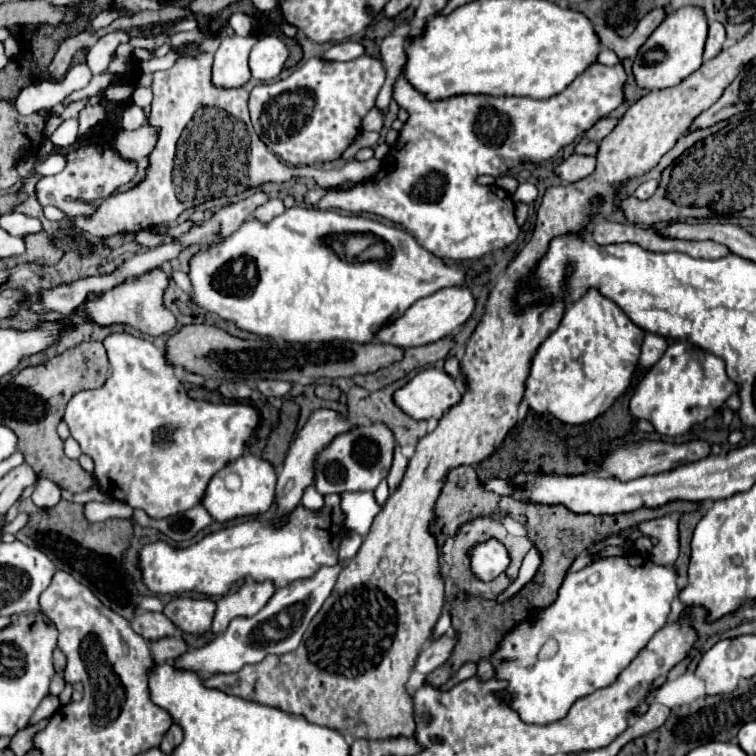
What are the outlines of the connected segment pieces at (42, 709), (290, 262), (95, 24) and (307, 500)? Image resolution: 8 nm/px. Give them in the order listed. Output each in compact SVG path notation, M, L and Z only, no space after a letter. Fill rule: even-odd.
M48 694L38 706L34 715L32 716L29 725L38 723L39 721L51 717L60 707L60 702L57 696Z
M289 208L285 210L281 216L273 218L269 224L261 224L259 220L251 218L247 220L235 234L231 234L225 242L221 244L215 244L215 246L209 246L207 252L199 252L191 262L191 272L189 272L189 278L191 278L191 284L193 284L193 300L203 306L205 310L209 312L215 312L219 314L223 320L229 320L233 322L237 328L241 330L247 330L247 332L253 332L257 336L263 336L263 338L283 338L285 342L301 342L301 344L307 344L307 342L333 342L333 340L347 340L347 342L373 342L378 330L381 330L387 322L393 322L397 318L401 318L405 314L405 310L417 302L419 298L425 298L425 296L431 296L433 292L437 292L439 288L445 288L445 286L455 286L455 284L463 284L465 282L465 270L459 268L459 270L453 270L447 262L443 262L441 258L437 258L435 254L423 250L405 230L396 225L383 223L379 220L374 220L364 215L358 216L345 216L345 214L339 213L337 210L317 210L317 208ZM333 234L375 234L377 238L381 238L383 242L391 244L393 248L393 256L389 262L377 262L377 260L371 260L371 262L347 262L347 260L341 260L335 250L329 246L329 238Z
M105 10L105 12L101 12L97 18L93 18L93 22L89 26L89 32L97 32L97 30L109 26L115 18L119 18L123 14L125 14L125 10Z
M309 486L303 494L303 500L301 500L303 508L311 510L311 512L319 512L323 506L325 506L325 496L321 492L317 492L315 486Z

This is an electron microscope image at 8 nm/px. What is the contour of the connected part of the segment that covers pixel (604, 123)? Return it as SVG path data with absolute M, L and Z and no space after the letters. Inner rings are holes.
M601 118L585 136L587 136L589 140L601 142L605 136L609 136L609 132L613 132L613 128L617 126L617 122L619 122L619 120L615 120L615 118Z

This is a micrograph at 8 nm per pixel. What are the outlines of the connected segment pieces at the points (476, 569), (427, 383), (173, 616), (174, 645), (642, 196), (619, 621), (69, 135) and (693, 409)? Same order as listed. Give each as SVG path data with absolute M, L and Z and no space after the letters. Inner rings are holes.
M489 538L475 544L467 552L467 556L469 556L473 578L481 582L495 580L499 574L503 574L509 568L511 562L507 548L497 538Z
M429 368L419 372L409 384L393 394L393 400L415 420L441 418L449 408L461 402L463 392L447 372Z
M177 596L165 606L163 614L183 632L205 634L207 630L211 630L215 602L211 598Z
M181 634L151 642L151 654L155 662L173 662L177 660L177 656L183 656L185 652L187 652L187 644Z
M647 180L647 182L643 182L643 184L637 188L635 196L637 196L639 200L647 200L647 198L651 198L651 196L655 194L657 186L659 186L659 182L657 182L657 180Z
M597 556L583 570L567 572L557 600L545 608L537 622L519 624L513 632L503 638L501 648L491 656L495 666L495 676L507 680L507 690L503 696L511 702L521 716L521 720L529 724L551 724L553 720L561 720L567 716L571 704L595 692L597 688L609 686L623 668L647 646L657 630L661 630L667 622L667 614L671 610L671 602L677 596L677 574L671 566L659 566L651 558L643 558L639 566L633 566L629 556ZM547 640L557 640L559 648L553 656L539 656L541 648Z
M71 118L71 120L65 120L65 122L53 132L51 140L53 140L55 146L67 148L67 146L71 146L71 144L77 140L75 136L77 136L77 118Z
M679 340L673 342L661 360L641 378L629 400L629 410L635 418L649 420L659 434L675 438L687 434L695 424L711 418L735 392L737 386L729 380L725 362L719 356Z

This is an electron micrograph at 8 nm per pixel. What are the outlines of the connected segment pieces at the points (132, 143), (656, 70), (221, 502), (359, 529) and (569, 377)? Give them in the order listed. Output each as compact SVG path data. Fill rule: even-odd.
M143 124L139 130L133 130L133 132L127 132L127 130L119 130L115 136L113 136L113 150L119 152L121 156L125 156L127 160L133 160L139 168L137 178L141 178L145 174L145 164L147 164L147 154L153 150L157 142L157 136L155 136L155 128L149 126L149 124Z
M683 6L673 14L669 14L649 36L649 40L641 46L639 54L633 60L633 74L637 84L647 90L669 88L685 80L695 70L699 70L703 64L703 48L707 32L709 32L707 16L705 10L699 6Z
M251 454L237 458L235 462L229 462L223 470L219 470L209 486L207 492L201 500L201 504L207 508L207 512L213 516L213 520L225 524L229 520L235 518L249 518L249 516L259 516L263 512L269 510L269 506L273 504L273 494L275 494L275 482L277 482L277 474L273 470L273 466L261 458L255 458ZM239 478L239 486L237 482L231 484L231 480Z
M343 492L341 494L341 512L345 516L345 530L367 536L375 516L381 506L377 504L373 492Z
M597 288L569 304L561 324L537 348L525 380L523 402L535 414L551 414L565 424L585 424L609 410L629 386L637 366L643 330Z

